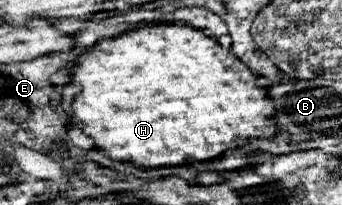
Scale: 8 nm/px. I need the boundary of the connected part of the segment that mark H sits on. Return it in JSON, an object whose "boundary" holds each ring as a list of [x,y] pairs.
{"boundary":[[[184,22],[158,24],[152,28],[130,30],[118,38],[100,40],[98,44],[88,48],[72,68],[72,82],[62,86],[62,104],[64,104],[64,110],[70,116],[72,124],[76,124],[84,134],[88,134],[90,138],[96,140],[96,148],[100,148],[112,160],[132,162],[140,168],[164,168],[164,166],[182,166],[182,164],[190,164],[190,162],[214,160],[214,158],[220,158],[222,154],[226,154],[228,150],[242,148],[252,138],[274,138],[278,132],[276,122],[270,120],[276,114],[276,108],[272,106],[272,100],[268,98],[268,90],[264,90],[256,84],[256,74],[244,62],[240,62],[230,50],[222,48],[216,38],[206,36],[204,32],[192,28]]]}

